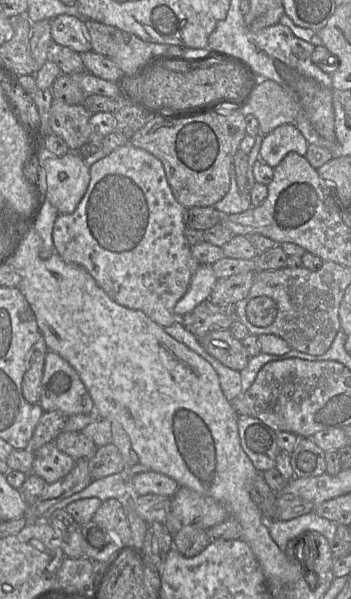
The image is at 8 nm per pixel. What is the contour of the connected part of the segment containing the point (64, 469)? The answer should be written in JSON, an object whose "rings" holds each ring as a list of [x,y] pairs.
{"rings":[[[54,442],[47,443],[33,452],[32,474],[52,484],[65,477],[74,467],[71,456],[57,449]]]}

